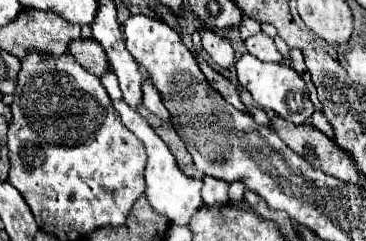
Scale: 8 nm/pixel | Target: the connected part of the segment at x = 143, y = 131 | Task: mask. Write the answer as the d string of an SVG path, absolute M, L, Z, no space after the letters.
M113 69L105 71L105 75L101 75L101 83L103 83L103 87L107 89L107 93L111 97L111 103L115 107L115 111L119 113L121 123L129 131L133 131L141 139L141 143L145 145L145 151L147 151L147 165L145 165L145 183L147 183L147 189L145 189L145 197L147 197L149 205L155 209L155 213L167 217L171 225L187 225L191 221L191 215L203 205L201 196L202 181L181 173L181 169L177 167L175 157L171 155L169 147L153 133L153 129L149 127L149 123L139 113L135 113L135 111L131 111L127 107L127 103L123 101L119 83L117 83L117 75L113 75Z

